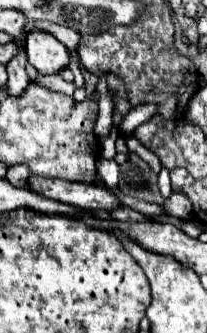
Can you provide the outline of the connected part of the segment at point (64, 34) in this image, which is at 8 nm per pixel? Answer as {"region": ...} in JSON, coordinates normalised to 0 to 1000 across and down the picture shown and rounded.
{"region":[[[140,66],[130,72],[130,90],[150,90],[150,84],[198,84],[198,90],[227,90],[227,96],[246,96],[256,108],[275,108],[343,156],[362,156],[372,150],[372,132],[391,126],[391,102],[372,102],[362,90],[343,90],[343,84],[314,84],[314,78],[266,78],[266,72],[237,72],[237,66]]]}

